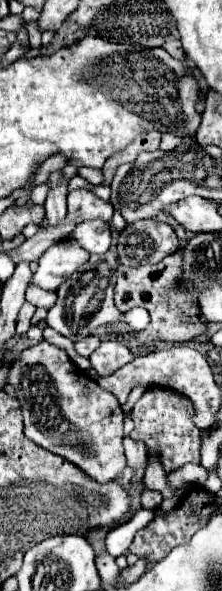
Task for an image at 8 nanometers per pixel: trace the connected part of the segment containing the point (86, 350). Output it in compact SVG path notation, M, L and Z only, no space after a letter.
M86 336L86 338L78 340L74 346L76 346L76 352L78 352L80 356L88 358L88 356L100 346L100 338L98 338L98 336Z

